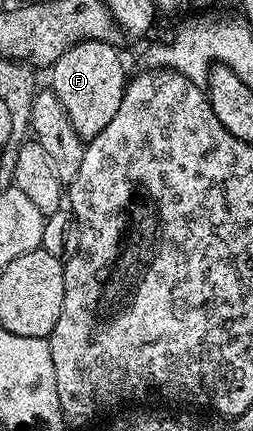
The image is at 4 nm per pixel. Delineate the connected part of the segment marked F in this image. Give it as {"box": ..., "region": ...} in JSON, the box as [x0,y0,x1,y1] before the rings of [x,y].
{"box":[52,39,128,141],"region":[[[86,39],[83,43],[72,45],[52,65],[54,83],[52,90],[60,97],[60,105],[64,105],[64,113],[68,113],[68,121],[72,121],[72,129],[83,141],[89,141],[116,117],[116,109],[120,109],[120,101],[126,92],[128,74],[122,68],[122,59],[118,56],[119,48],[113,43]]]}

